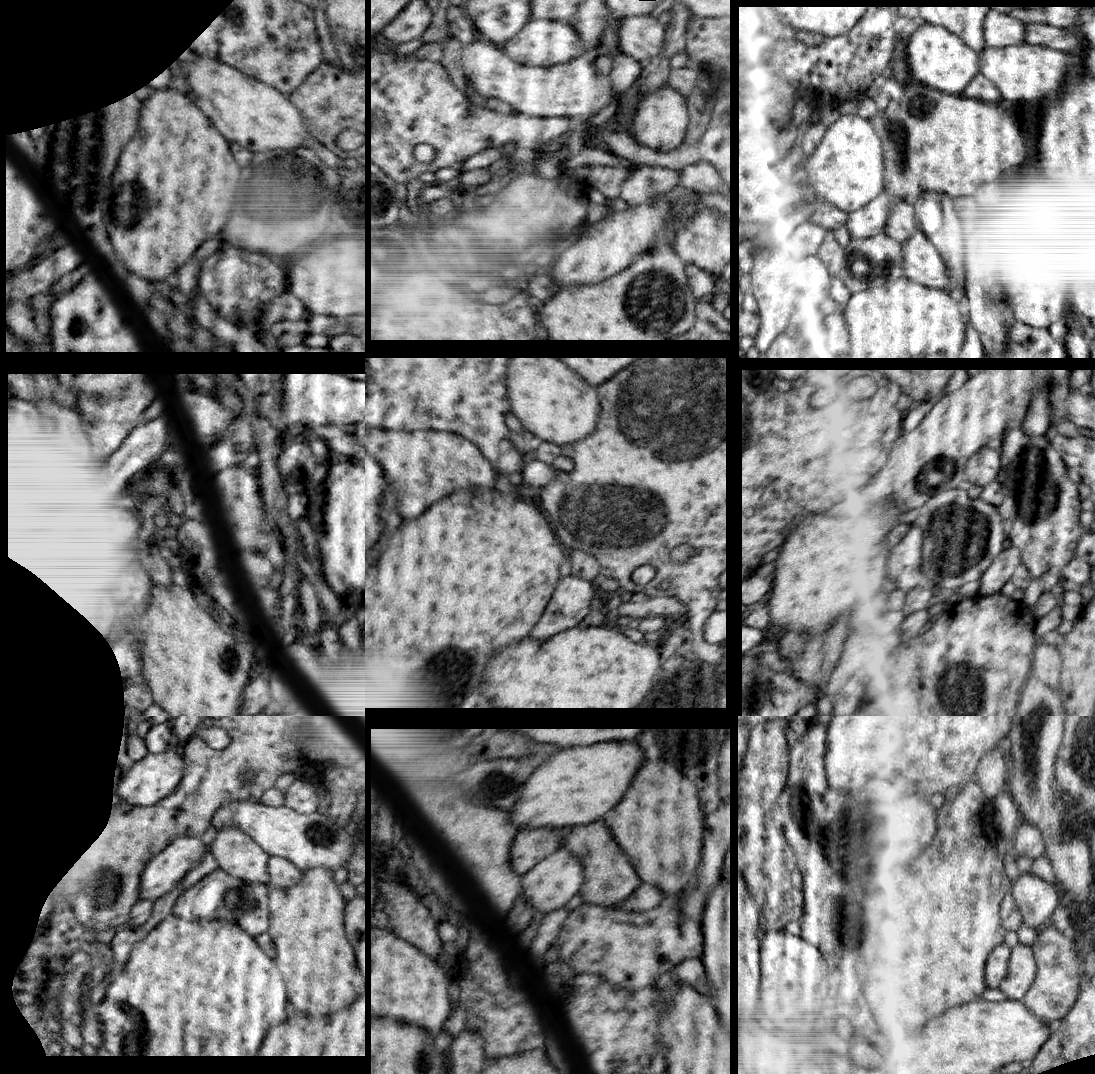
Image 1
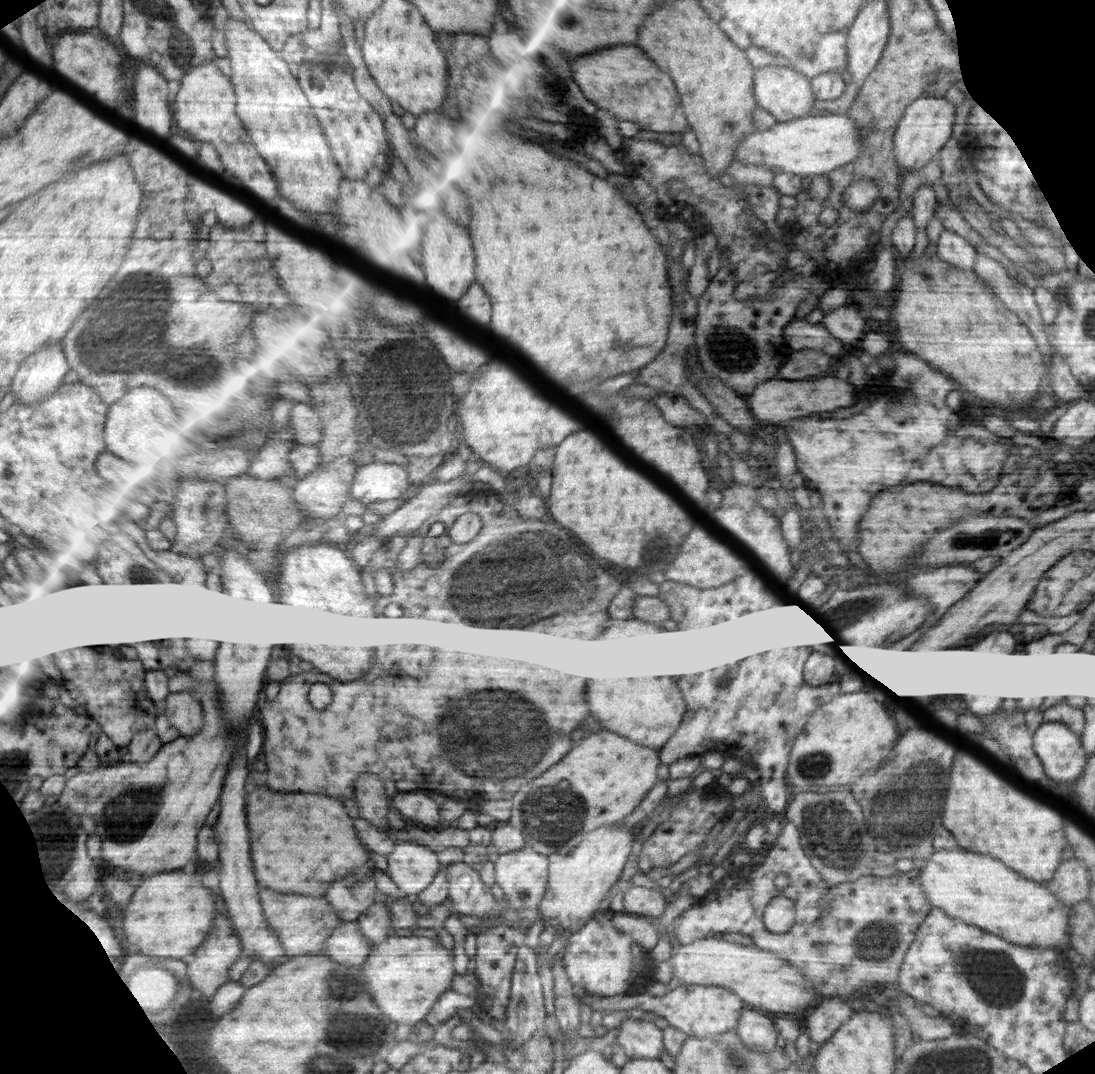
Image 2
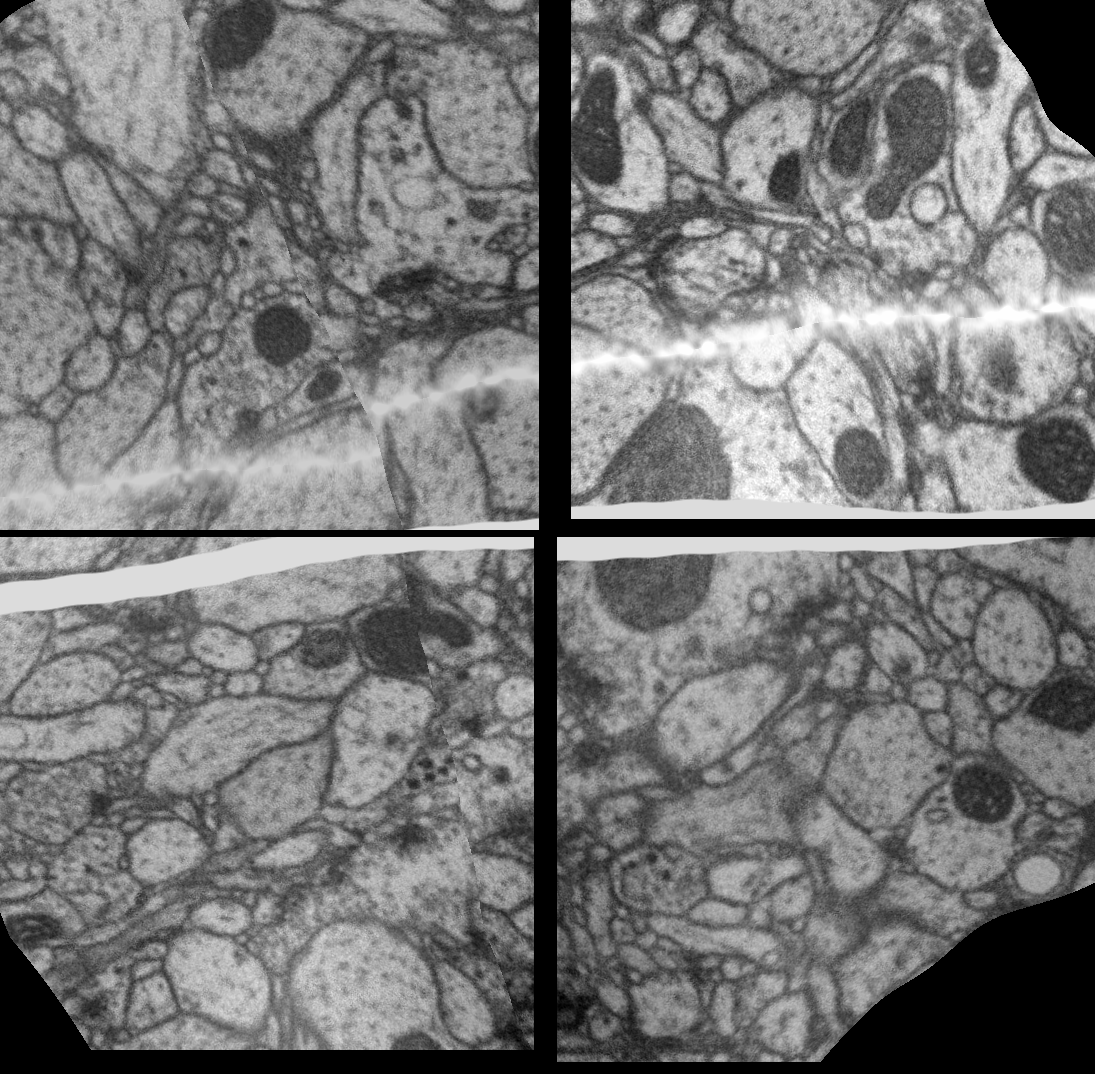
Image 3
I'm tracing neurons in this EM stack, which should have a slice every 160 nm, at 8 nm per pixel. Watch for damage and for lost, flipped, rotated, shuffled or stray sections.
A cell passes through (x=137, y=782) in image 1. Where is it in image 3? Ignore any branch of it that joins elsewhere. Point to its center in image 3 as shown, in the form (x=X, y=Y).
(x=39, y=130)

